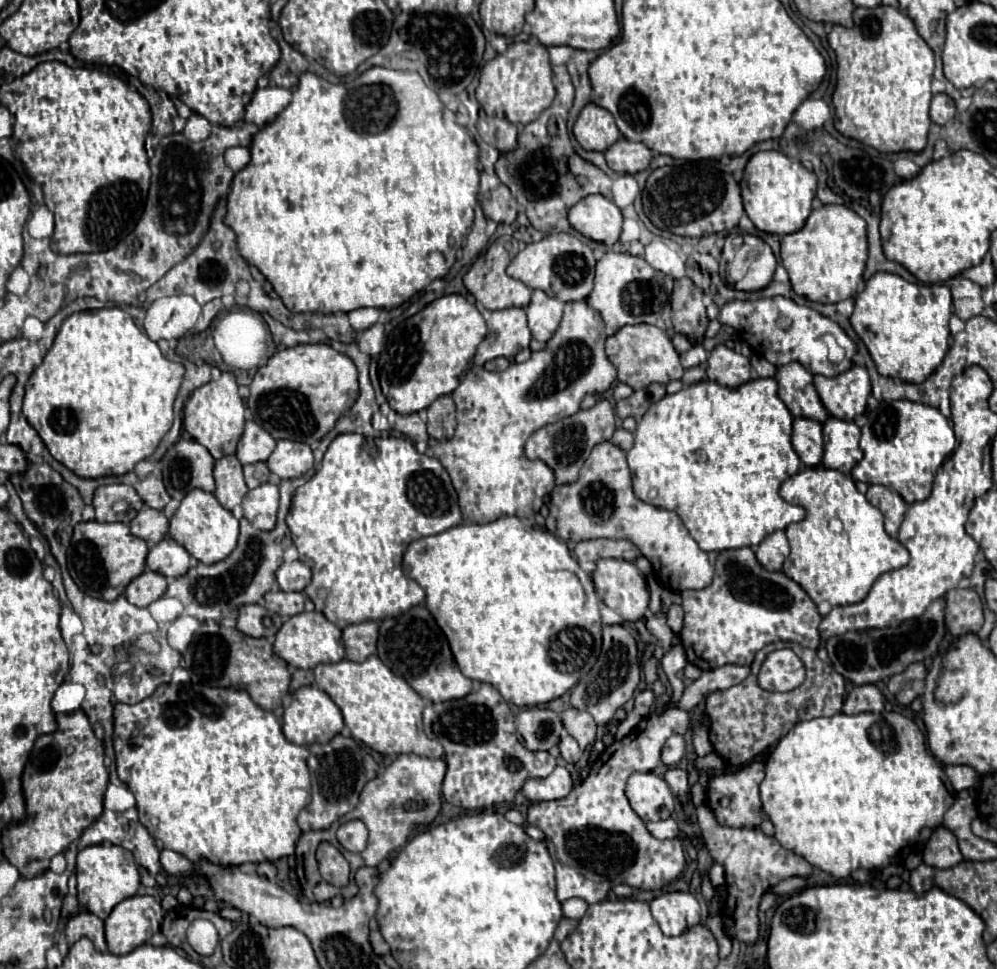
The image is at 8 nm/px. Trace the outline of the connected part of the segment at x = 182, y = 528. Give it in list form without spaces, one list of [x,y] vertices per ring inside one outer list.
[[[191,489],[191,493],[183,497],[179,509],[169,521],[169,537],[179,545],[183,545],[191,557],[207,565],[227,557],[231,549],[235,549],[237,545],[237,535],[239,535],[239,521],[231,515],[229,509],[219,505],[213,493],[201,489]]]

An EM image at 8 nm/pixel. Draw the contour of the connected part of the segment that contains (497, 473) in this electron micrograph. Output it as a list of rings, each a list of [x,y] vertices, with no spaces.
[[[585,301],[565,303],[565,313],[557,333],[547,341],[545,349],[533,353],[525,363],[511,363],[505,371],[487,371],[483,367],[471,367],[461,385],[451,393],[457,405],[457,429],[455,435],[447,441],[429,439],[429,457],[441,461],[447,469],[453,487],[459,495],[459,507],[463,519],[471,523],[491,523],[503,515],[515,515],[519,519],[533,521],[541,505],[547,501],[549,493],[555,487],[555,475],[543,461],[531,461],[523,455],[523,445],[527,437],[551,423],[557,423],[565,417],[575,415],[581,409],[585,395],[605,393],[617,379],[617,369],[605,353],[605,333],[603,319]]]

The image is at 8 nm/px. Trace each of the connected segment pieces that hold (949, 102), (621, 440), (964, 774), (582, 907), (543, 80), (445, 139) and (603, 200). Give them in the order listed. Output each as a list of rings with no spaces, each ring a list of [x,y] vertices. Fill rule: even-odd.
[[[933,95],[931,99],[931,121],[937,125],[945,125],[955,117],[955,103],[949,95]]]
[[[617,429],[615,435],[611,437],[611,443],[623,451],[629,451],[633,447],[633,433],[629,433],[627,429]]]
[[[955,765],[955,767],[947,767],[947,777],[953,785],[953,789],[959,793],[959,791],[965,791],[969,787],[973,787],[973,783],[977,781],[977,775],[971,767],[965,767],[965,765]]]
[[[567,899],[563,901],[563,915],[569,919],[581,919],[583,913],[587,911],[587,903],[583,899]]]
[[[535,39],[523,43],[511,43],[505,53],[497,55],[495,59],[487,61],[481,67],[477,101],[481,103],[487,115],[505,117],[515,125],[527,125],[535,121],[543,113],[543,109],[551,105],[553,97],[555,97],[555,87],[553,87],[553,71],[547,57],[547,49]]]
[[[371,67],[357,79],[337,85],[307,71],[299,77],[299,85],[293,89],[291,103],[277,115],[275,121],[267,123],[255,133],[249,151],[249,165],[245,165],[233,177],[225,221],[237,235],[237,247],[241,257],[265,275],[265,279],[273,285],[275,293],[281,297],[283,305],[293,313],[349,313],[359,307],[399,307],[409,297],[425,289],[431,281],[443,279],[449,273],[449,269],[455,263],[455,255],[461,249],[465,225],[467,229],[473,225],[473,207],[477,205],[479,191],[477,143],[473,141],[469,131],[455,121],[455,113],[439,101],[437,93],[429,89],[415,71]]]
[[[587,195],[569,209],[569,223],[581,235],[613,247],[621,235],[621,209],[603,195]]]

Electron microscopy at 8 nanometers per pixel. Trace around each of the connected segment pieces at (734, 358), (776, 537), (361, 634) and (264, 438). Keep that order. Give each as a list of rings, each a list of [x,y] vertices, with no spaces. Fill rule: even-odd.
[[[717,345],[711,351],[709,367],[707,367],[709,381],[715,381],[723,387],[737,389],[739,385],[751,379],[751,363],[747,357],[735,353],[725,345]]]
[[[775,531],[771,535],[767,535],[757,547],[755,547],[755,555],[759,559],[759,563],[767,569],[767,571],[781,571],[783,561],[789,555],[789,545],[787,545],[787,537],[785,531]]]
[[[365,621],[357,625],[347,625],[343,629],[345,657],[349,661],[365,661],[377,651],[377,623]]]
[[[255,421],[245,423],[245,431],[237,443],[237,459],[245,463],[259,463],[265,461],[275,449],[275,439],[259,427]]]

